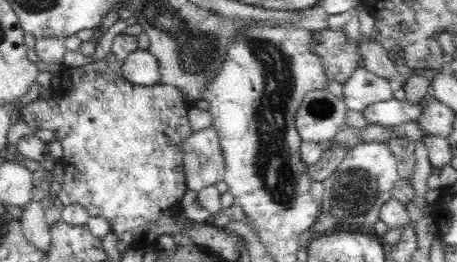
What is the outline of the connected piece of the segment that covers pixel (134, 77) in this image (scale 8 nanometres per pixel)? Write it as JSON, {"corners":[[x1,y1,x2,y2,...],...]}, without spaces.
{"corners":[[149,49,134,50,123,62,124,77,132,84,153,87,160,84,160,67]]}

